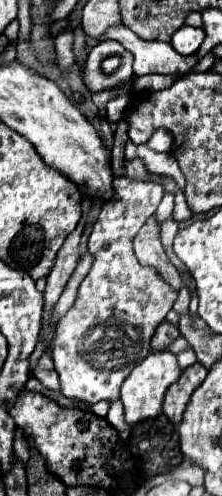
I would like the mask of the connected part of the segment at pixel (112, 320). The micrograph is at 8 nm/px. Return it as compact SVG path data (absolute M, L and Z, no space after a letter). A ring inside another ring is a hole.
M130 177L114 179L114 197L102 205L100 217L90 233L88 251L94 255L94 263L78 289L76 303L72 309L58 321L56 337L50 347L54 369L60 377L60 389L68 399L80 399L90 405L98 401L116 401L120 399L120 385L130 375L130 371L148 355L150 339L156 327L166 319L166 313L172 309L178 293L166 285L150 267L138 265L134 257L132 239L140 231L140 227L156 213L164 197L164 187L152 181L134 181Z

